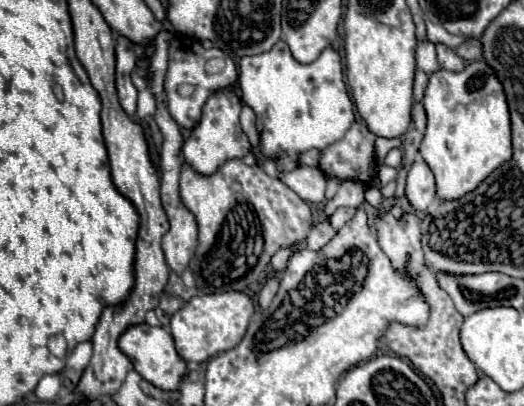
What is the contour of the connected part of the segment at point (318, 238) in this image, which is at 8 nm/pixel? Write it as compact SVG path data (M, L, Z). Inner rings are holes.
M322 221L316 227L312 227L312 231L306 239L306 247L312 251L320 251L334 235L336 235L336 231L332 229L332 225L328 221Z

